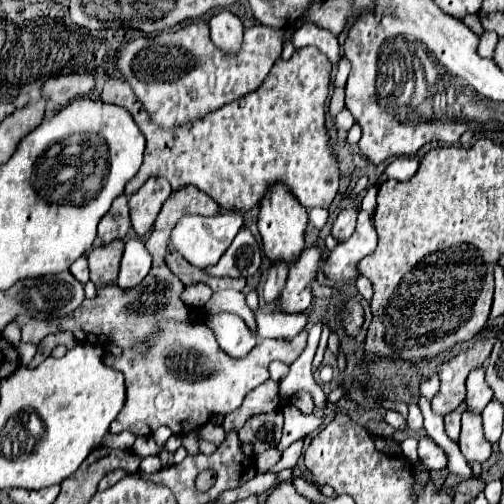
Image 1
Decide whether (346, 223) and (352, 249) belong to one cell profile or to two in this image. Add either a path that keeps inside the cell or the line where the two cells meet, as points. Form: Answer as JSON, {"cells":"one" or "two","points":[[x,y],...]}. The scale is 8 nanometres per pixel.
{"cells":"two","points":[[339,242],[347,241],[354,234],[354,231],[356,230],[359,213]]}

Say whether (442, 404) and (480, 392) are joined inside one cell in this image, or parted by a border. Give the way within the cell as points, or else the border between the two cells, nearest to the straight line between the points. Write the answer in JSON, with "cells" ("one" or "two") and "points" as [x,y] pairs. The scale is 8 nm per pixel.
{"cells":"two","points":[[463,405],[466,396],[465,384],[468,375],[474,369],[485,366]]}

